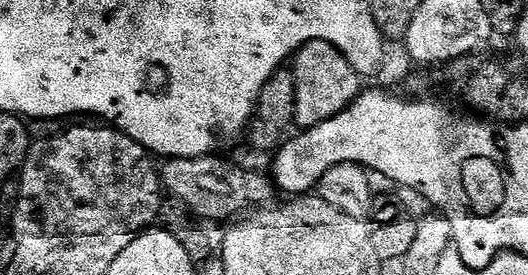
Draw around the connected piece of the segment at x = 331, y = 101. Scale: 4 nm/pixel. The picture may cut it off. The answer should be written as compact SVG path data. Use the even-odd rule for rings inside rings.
M312 40L298 48L291 60L295 90L293 118L298 129L304 130L327 118L335 118L363 90L363 77L351 70L351 62L339 54L334 44Z

